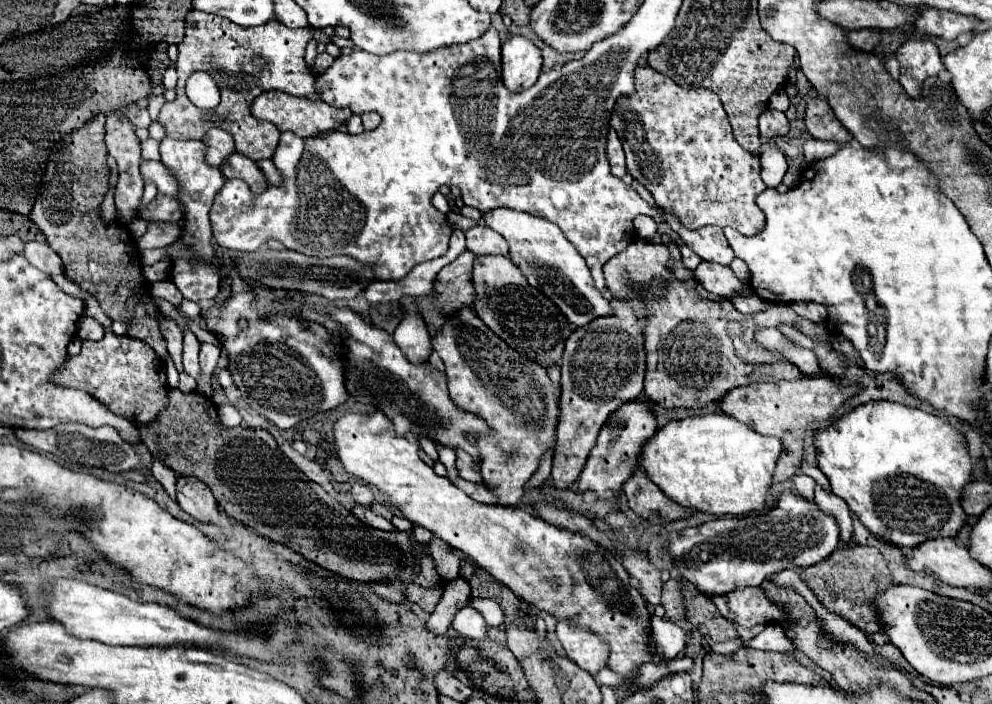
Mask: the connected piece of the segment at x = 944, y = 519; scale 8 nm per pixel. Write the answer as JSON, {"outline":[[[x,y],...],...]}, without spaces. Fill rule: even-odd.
{"outline":[[[872,401],[872,403],[860,405],[854,411],[846,413],[832,427],[816,433],[814,445],[816,445],[816,451],[818,451],[818,467],[828,477],[832,493],[838,495],[838,497],[842,497],[848,503],[850,511],[854,511],[858,515],[858,519],[862,521],[862,525],[872,535],[876,535],[876,537],[880,537],[880,539],[884,539],[884,541],[888,541],[888,543],[892,543],[892,545],[896,545],[896,547],[900,547],[904,551],[912,551],[914,547],[918,547],[920,543],[924,543],[928,539],[956,537],[958,531],[962,529],[962,525],[968,519],[968,515],[964,513],[962,503],[960,503],[964,487],[968,485],[968,481],[972,481],[972,461],[970,461],[970,455],[968,455],[966,441],[964,441],[962,433],[958,433],[952,425],[948,425],[946,421],[942,421],[940,417],[936,417],[932,413],[926,413],[926,411],[920,411],[920,409],[912,409],[912,407],[906,407],[906,405],[900,405],[900,403],[890,403],[890,401]]]}

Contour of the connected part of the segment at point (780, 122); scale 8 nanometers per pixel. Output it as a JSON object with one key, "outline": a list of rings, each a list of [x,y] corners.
{"outline":[[[768,107],[758,119],[758,131],[760,131],[760,141],[762,143],[768,143],[774,137],[786,135],[788,129],[790,129],[790,125],[788,125],[786,115],[782,111],[776,111],[776,109]]]}

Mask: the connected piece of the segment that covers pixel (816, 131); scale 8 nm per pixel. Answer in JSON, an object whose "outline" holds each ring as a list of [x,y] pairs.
{"outline":[[[812,99],[806,103],[804,111],[804,123],[806,131],[820,141],[836,141],[836,143],[848,143],[852,135],[846,131],[846,127],[834,117],[830,105],[824,99]]]}

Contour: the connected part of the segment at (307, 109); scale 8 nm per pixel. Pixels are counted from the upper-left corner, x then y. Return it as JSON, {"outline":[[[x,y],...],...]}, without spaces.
{"outline":[[[266,91],[252,103],[252,115],[258,119],[266,119],[274,123],[280,131],[294,131],[300,137],[314,137],[324,131],[332,131],[346,123],[352,115],[350,109],[336,109],[324,101],[310,101],[302,97],[292,97],[282,91]]]}

